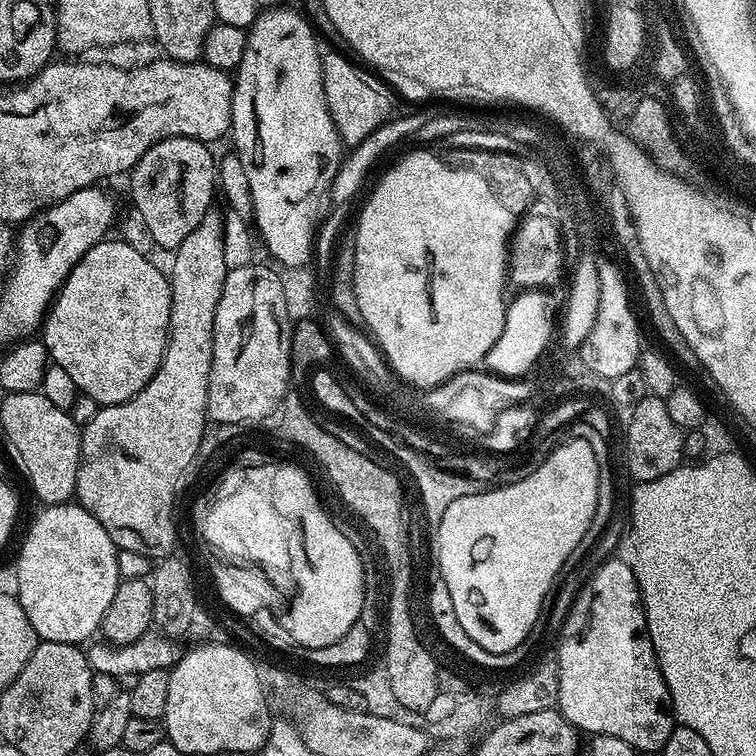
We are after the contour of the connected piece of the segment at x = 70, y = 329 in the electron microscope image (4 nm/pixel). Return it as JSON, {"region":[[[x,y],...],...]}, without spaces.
{"region":[[[105,238],[98,241],[93,248],[86,250],[84,257],[72,267],[70,274],[64,280],[64,285],[56,291],[56,297],[52,299],[52,304],[48,307],[48,315],[44,317],[42,325],[42,333],[44,332],[42,341],[48,352],[49,361],[62,366],[62,370],[66,370],[66,374],[70,374],[70,378],[74,378],[77,389],[83,395],[94,398],[97,405],[100,406],[126,402],[131,396],[141,392],[150,382],[150,378],[154,378],[168,345],[168,323],[170,322],[170,306],[172,305],[172,286],[165,269],[163,272],[150,257],[143,256],[134,245],[127,244],[124,240],[112,239]]]}

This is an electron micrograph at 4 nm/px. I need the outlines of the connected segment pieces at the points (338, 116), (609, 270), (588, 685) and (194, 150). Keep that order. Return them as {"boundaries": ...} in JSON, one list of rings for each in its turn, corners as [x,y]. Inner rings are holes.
{"boundaries":[[[[325,51],[320,61],[322,86],[330,118],[345,145],[355,146],[388,122],[393,115],[392,100],[380,88],[375,88],[350,61],[336,52]],[[392,112],[392,113],[391,113]]],[[[601,263],[597,270],[601,280],[601,294],[598,301],[598,314],[593,329],[578,349],[583,363],[588,365],[601,381],[611,382],[618,374],[637,367],[642,355],[640,348],[640,324],[636,321],[636,312],[632,309],[632,300],[628,297],[628,288],[624,285],[624,276],[612,264]]],[[[613,558],[608,560],[592,577],[588,580],[588,585],[580,592],[580,597],[572,604],[572,609],[568,612],[568,617],[564,620],[564,629],[560,632],[560,653],[554,657],[554,663],[560,673],[558,678],[558,698],[556,699],[558,711],[574,725],[577,730],[584,734],[598,735],[614,735],[616,738],[622,738],[624,742],[628,742],[637,753],[656,752],[659,753],[664,747],[666,738],[670,738],[674,727],[674,713],[672,705],[668,699],[668,687],[660,673],[660,667],[656,661],[654,654],[654,646],[648,637],[648,623],[644,617],[644,604],[640,601],[640,591],[638,590],[638,582],[634,578],[634,574],[630,570],[630,566],[626,566],[623,560]]],[[[171,136],[149,146],[146,154],[138,158],[138,162],[131,170],[132,200],[136,203],[136,212],[140,215],[149,238],[162,248],[174,250],[182,242],[186,242],[187,236],[196,229],[198,222],[210,210],[211,204],[208,203],[211,202],[212,195],[217,195],[218,160],[215,155],[212,157],[212,152],[208,148],[211,147],[203,140]]]]}

